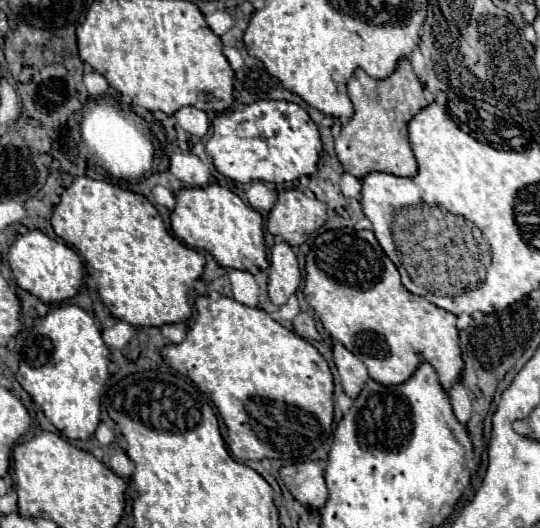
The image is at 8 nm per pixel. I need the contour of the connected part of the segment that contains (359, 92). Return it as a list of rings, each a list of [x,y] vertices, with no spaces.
[[[398,61],[394,73],[386,79],[374,79],[364,69],[356,69],[348,81],[348,95],[354,105],[354,115],[344,123],[336,139],[336,155],[344,171],[362,179],[366,173],[384,171],[398,177],[412,177],[416,173],[416,159],[408,143],[408,121],[428,105],[424,85],[414,73],[410,61]]]

